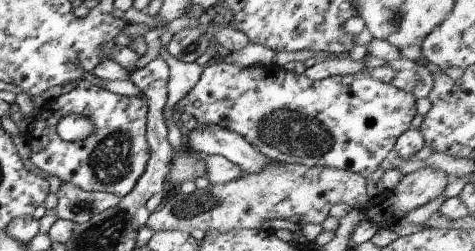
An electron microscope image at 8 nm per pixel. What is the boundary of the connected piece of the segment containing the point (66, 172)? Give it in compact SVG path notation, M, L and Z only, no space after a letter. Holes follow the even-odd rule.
M79 79L73 89L45 102L34 115L33 127L26 140L30 151L28 158L35 167L49 175L55 175L61 182L71 182L86 192L112 193L121 199L133 189L150 156L146 140L147 110L148 105L143 97L114 94L99 86L91 85L87 80ZM66 113L84 115L93 124L94 128L85 139L66 142L60 138L57 123Z

